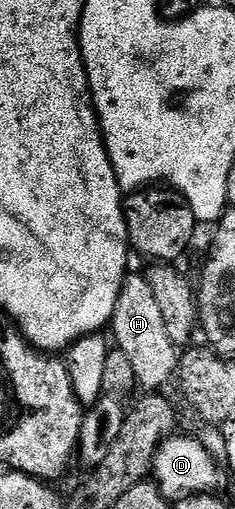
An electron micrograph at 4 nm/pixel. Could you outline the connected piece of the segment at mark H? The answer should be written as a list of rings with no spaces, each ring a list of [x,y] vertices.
[[[129,273],[119,292],[118,303],[114,308],[110,334],[115,347],[133,363],[135,378],[139,387],[145,391],[158,392],[179,369],[179,349],[175,348],[166,335],[166,324],[162,319],[162,310],[155,301],[154,290],[151,289],[145,275]]]

